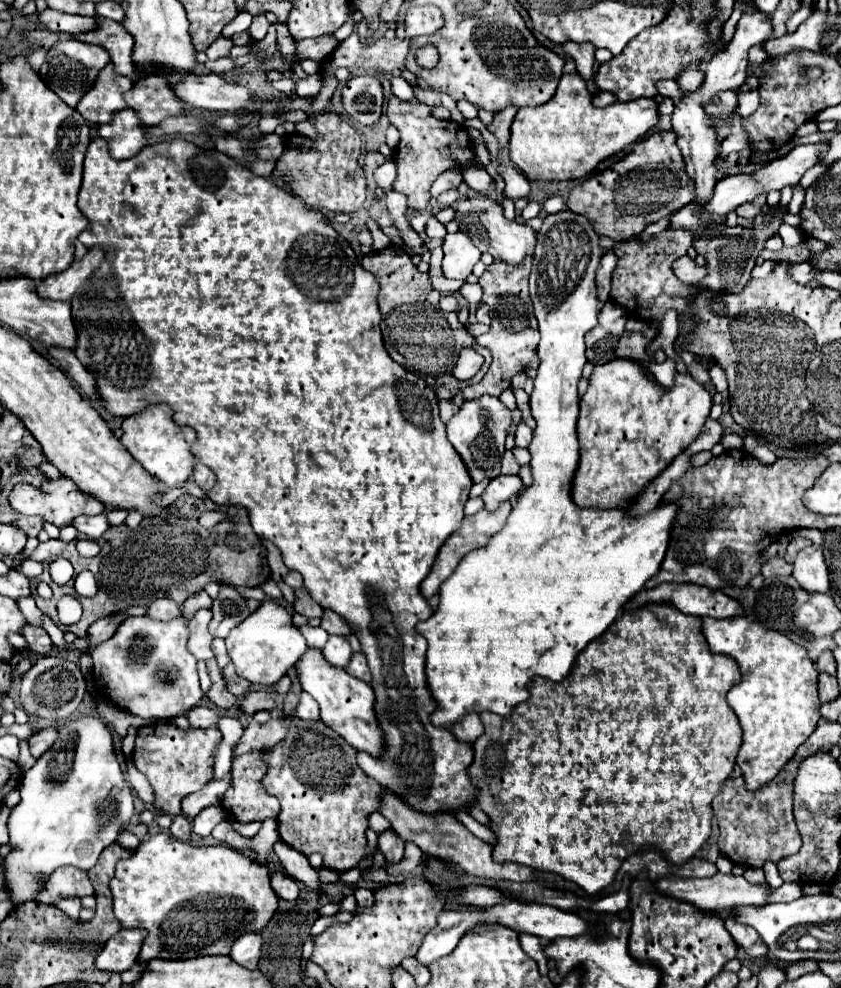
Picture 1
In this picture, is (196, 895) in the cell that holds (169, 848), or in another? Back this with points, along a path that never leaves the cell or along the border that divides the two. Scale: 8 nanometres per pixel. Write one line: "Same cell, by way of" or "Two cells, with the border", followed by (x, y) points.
Same cell, by way of (171, 857)

